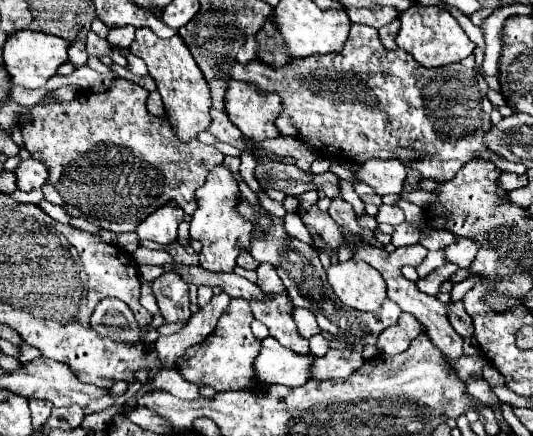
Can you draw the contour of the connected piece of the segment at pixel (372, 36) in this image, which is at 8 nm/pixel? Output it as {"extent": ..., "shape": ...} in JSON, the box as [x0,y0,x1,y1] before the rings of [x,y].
{"extent":[232,25,500,183],"shape":[[[352,25],[348,39],[342,51],[338,53],[292,59],[284,67],[272,67],[262,61],[252,61],[248,65],[236,63],[236,67],[232,67],[232,77],[252,81],[260,89],[280,93],[284,109],[278,115],[276,125],[282,135],[300,139],[320,153],[328,153],[342,159],[346,157],[352,163],[362,165],[372,157],[396,159],[396,149],[408,147],[416,149],[418,157],[404,165],[418,171],[422,177],[444,183],[450,181],[462,169],[462,165],[472,159],[480,159],[482,153],[500,157],[498,153],[488,149],[484,141],[486,133],[492,127],[490,113],[494,109],[488,99],[486,79],[476,69],[470,69],[462,63],[426,69],[418,65],[406,51],[386,49],[374,27]]]}

